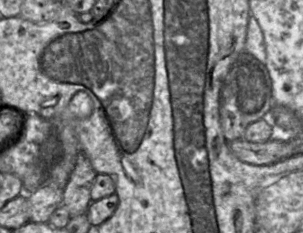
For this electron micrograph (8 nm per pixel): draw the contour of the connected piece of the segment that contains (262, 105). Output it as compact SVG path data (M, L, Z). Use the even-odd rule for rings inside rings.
M244 50L232 64L220 92L219 118L226 140L243 139L246 128L269 113L272 106L272 83L267 66Z

